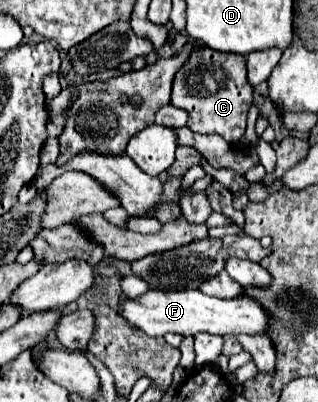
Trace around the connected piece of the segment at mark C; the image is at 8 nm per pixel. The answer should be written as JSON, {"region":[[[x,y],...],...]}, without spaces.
{"region":[[[193,48],[187,66],[175,74],[171,104],[189,114],[189,130],[199,134],[219,134],[231,150],[239,150],[239,140],[245,134],[247,110],[253,104],[253,86],[247,80],[245,58],[237,54],[215,54],[215,50],[207,48]]]}

